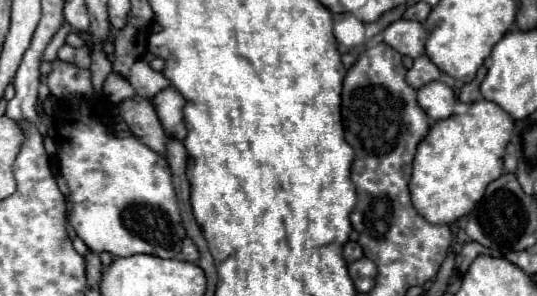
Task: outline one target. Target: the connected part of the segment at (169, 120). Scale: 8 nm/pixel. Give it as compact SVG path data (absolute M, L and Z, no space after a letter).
M173 86L161 90L153 98L153 106L161 120L165 134L169 134L171 138L177 138L177 140L185 140L185 136L187 136L187 128L185 128L185 120L183 120L185 104L187 104L187 100Z

